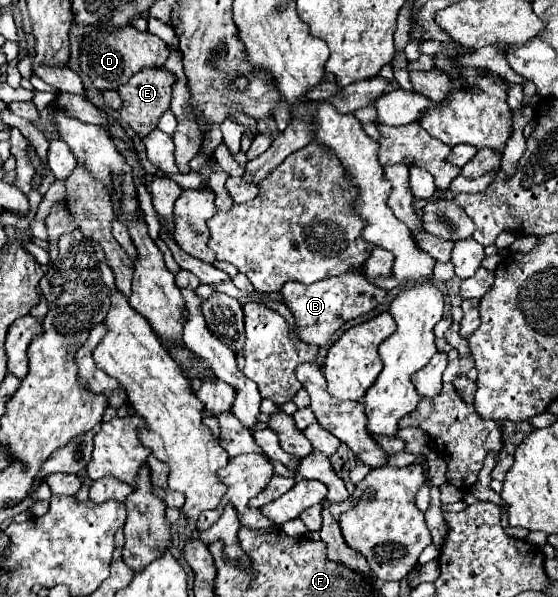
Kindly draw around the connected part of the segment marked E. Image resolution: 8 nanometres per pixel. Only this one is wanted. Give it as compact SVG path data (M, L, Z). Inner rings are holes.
M142 69L118 91L124 105L120 119L140 137L156 129L158 117L168 107L174 75L166 69Z

